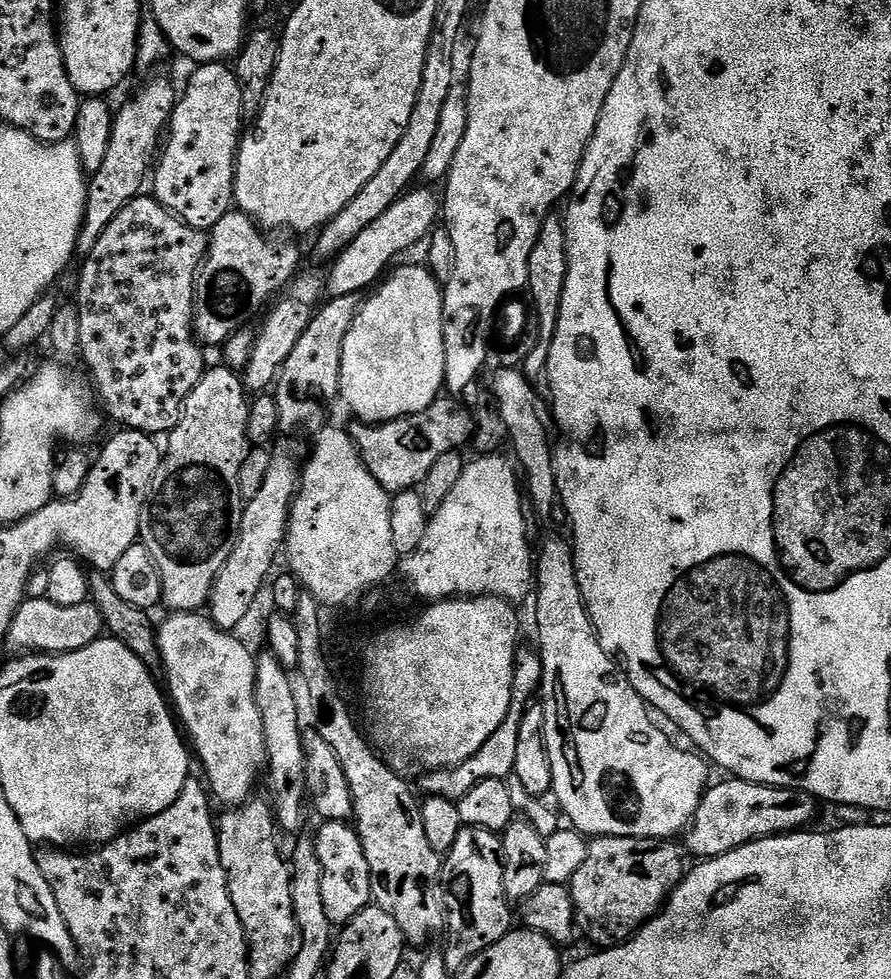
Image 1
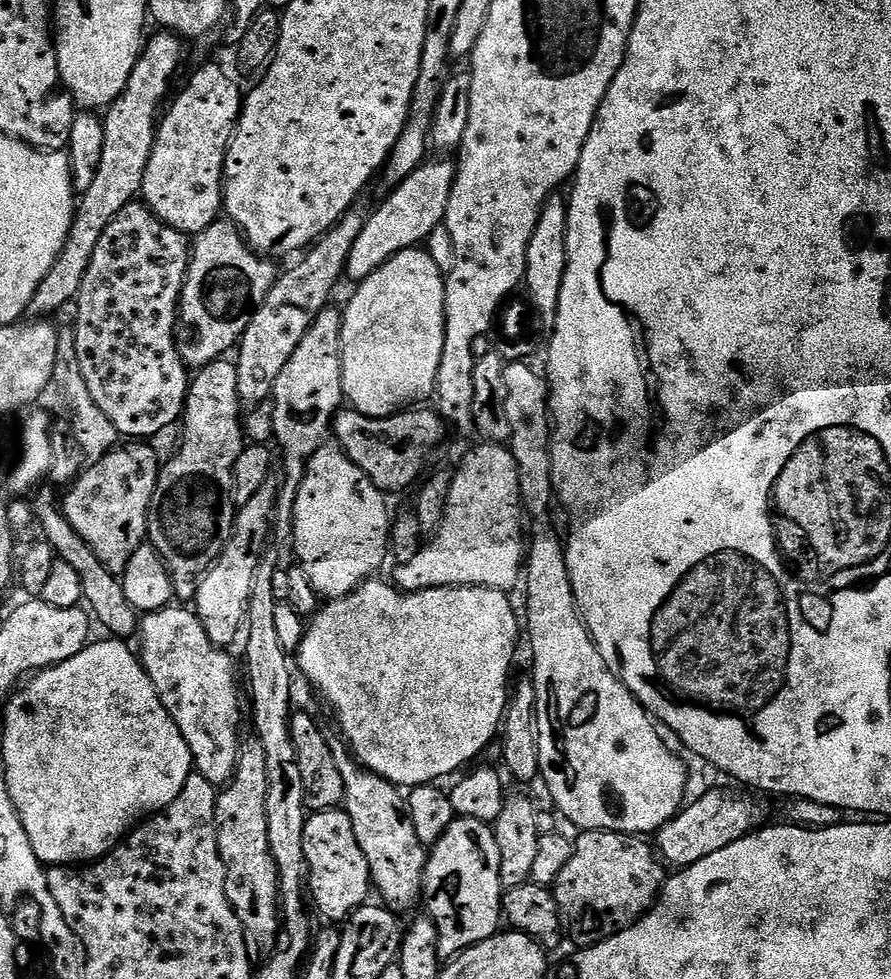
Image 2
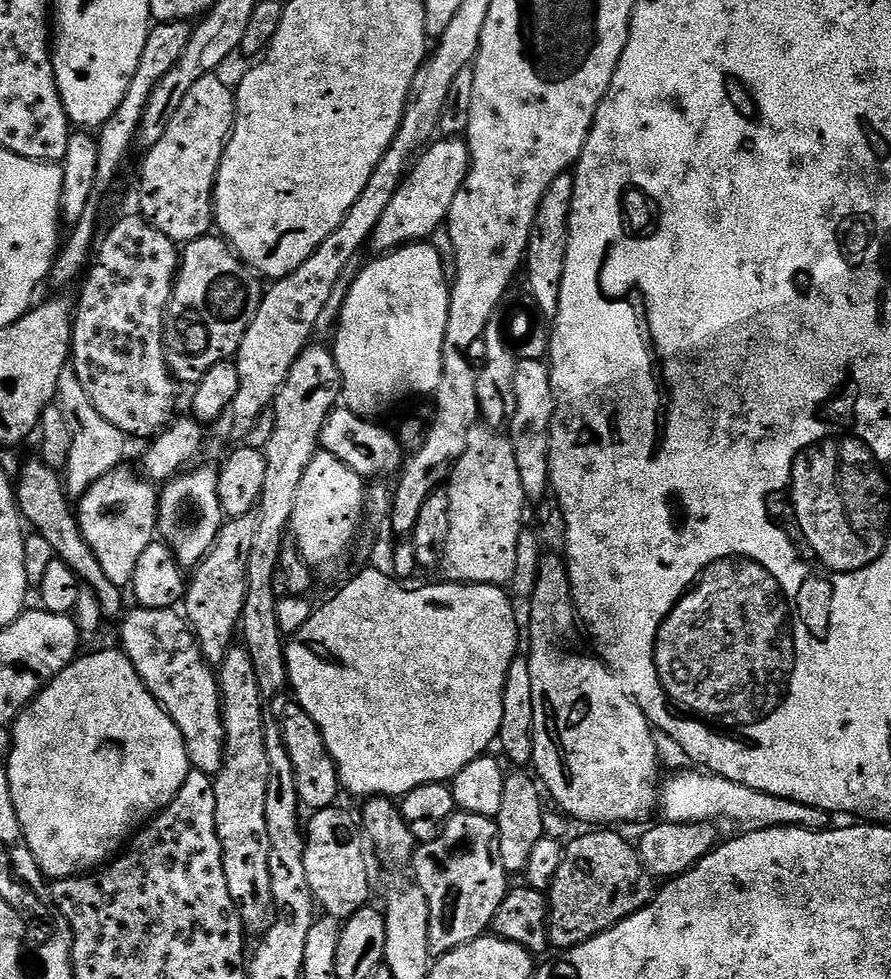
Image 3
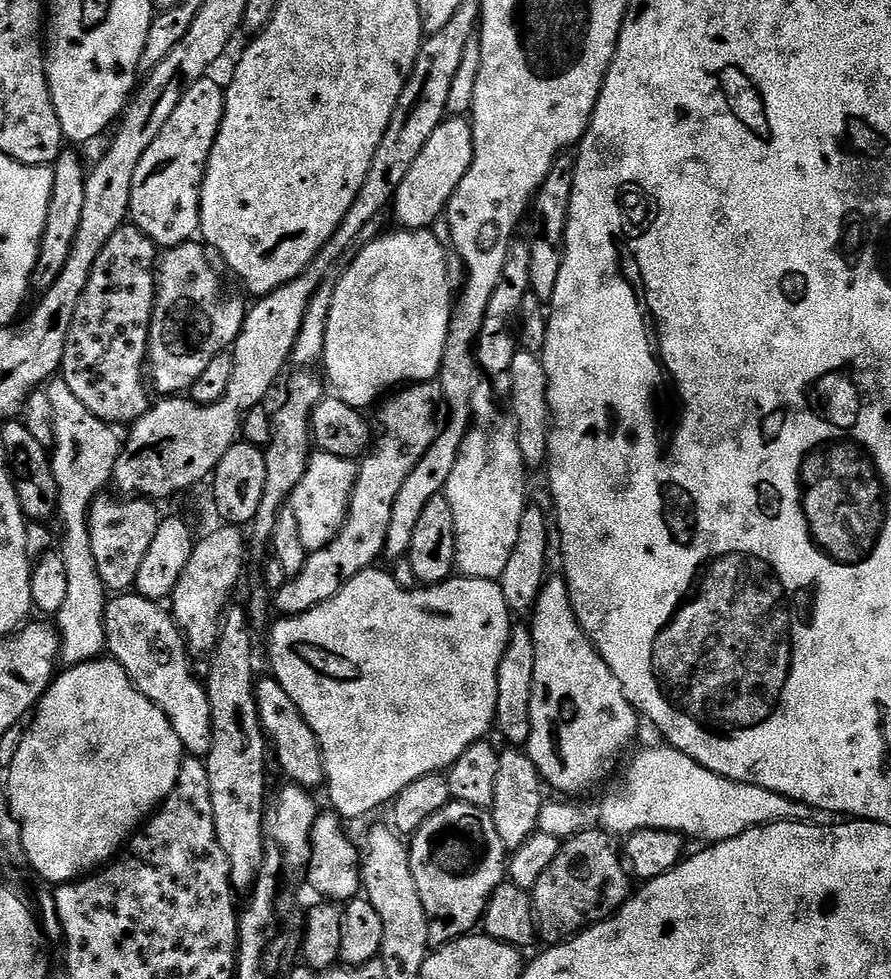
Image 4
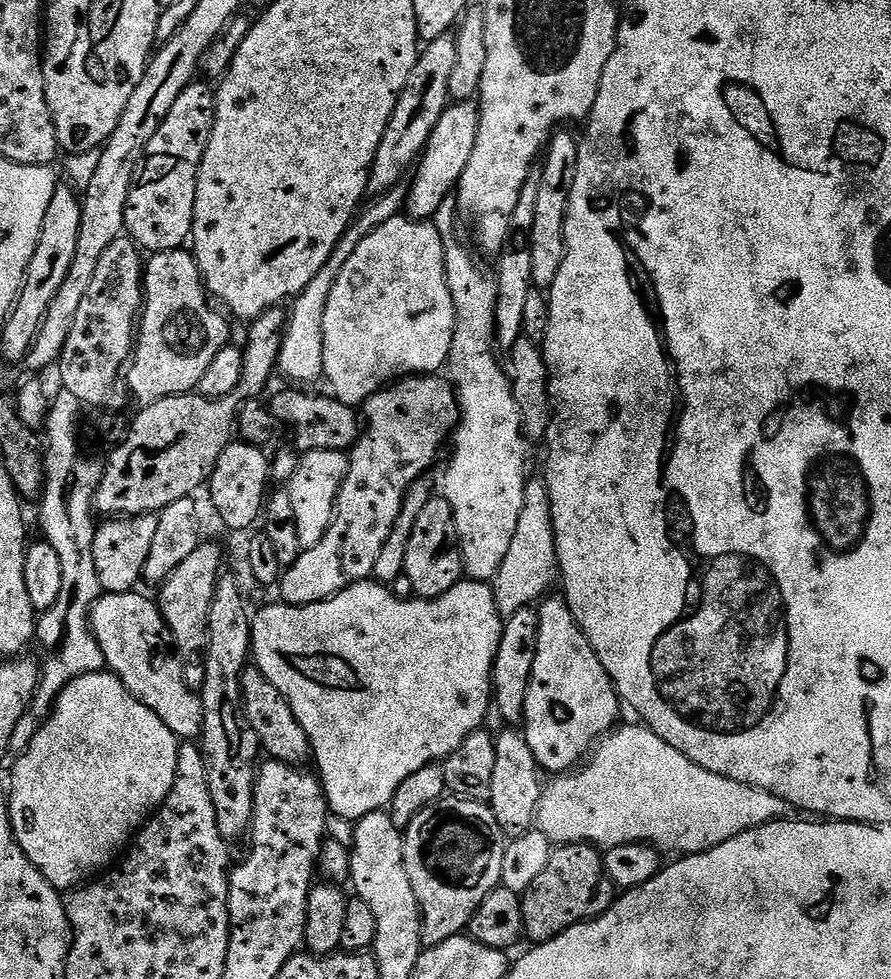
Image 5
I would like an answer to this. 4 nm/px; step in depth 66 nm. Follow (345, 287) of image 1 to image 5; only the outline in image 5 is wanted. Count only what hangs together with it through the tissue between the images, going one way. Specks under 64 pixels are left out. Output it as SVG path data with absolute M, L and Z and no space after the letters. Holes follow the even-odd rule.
M475 99L449 103L448 109L438 118L430 142L426 142L424 152L411 173L412 185L406 188L406 212L411 219L431 221L436 211L455 193L462 173L474 154L474 142L478 142L480 106Z

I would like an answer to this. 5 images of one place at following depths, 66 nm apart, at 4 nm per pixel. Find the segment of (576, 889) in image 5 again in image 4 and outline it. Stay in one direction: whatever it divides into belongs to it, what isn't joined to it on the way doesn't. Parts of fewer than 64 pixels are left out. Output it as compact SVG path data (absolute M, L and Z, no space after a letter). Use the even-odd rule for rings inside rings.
M589 830L578 832L563 841L558 850L558 858L546 866L542 878L530 890L532 906L536 913L536 927L538 936L545 945L562 944L571 940L585 928L600 924L603 920L610 920L616 912L626 903L634 884L630 879L629 869L626 867L621 849L615 844L613 837L603 830Z

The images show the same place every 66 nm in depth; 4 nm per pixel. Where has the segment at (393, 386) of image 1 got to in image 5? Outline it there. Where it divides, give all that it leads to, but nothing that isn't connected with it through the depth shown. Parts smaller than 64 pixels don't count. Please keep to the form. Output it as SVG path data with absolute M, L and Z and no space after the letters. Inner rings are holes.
M401 214L382 222L378 230L374 230L350 254L346 266L342 266L342 274L338 274L338 282L334 282L334 290L330 290L330 302L326 302L326 318L322 318L322 358L324 359L323 379L328 380L331 395L341 400L349 408L356 410L363 406L370 397L381 388L409 376L421 374L436 374L448 363L450 346L456 329L456 311L454 298L450 294L450 286L446 278L446 258L444 257L444 243L442 234L438 234L435 223L426 220L414 220Z

